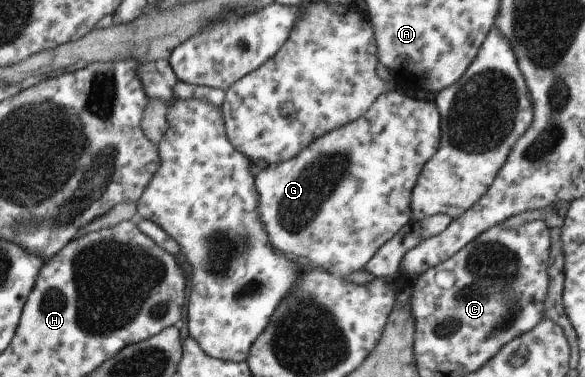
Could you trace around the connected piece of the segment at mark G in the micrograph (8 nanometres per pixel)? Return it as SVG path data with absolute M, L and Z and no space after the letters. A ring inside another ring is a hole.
M397 89L387 90L374 101L374 104L371 105L365 115L318 137L317 140L311 142L293 159L265 166L254 176L254 182L259 196L258 216L267 232L268 244L281 254L309 261L315 267L329 271L329 273L338 277L344 278L355 271L363 270L365 264L373 257L373 254L377 253L377 250L381 249L382 245L385 245L405 224L411 221L410 201L412 191L417 183L421 169L433 157L433 154L437 152L440 144L440 127L440 113L435 103L425 99L418 99L414 95L407 95L407 92L398 91Z

